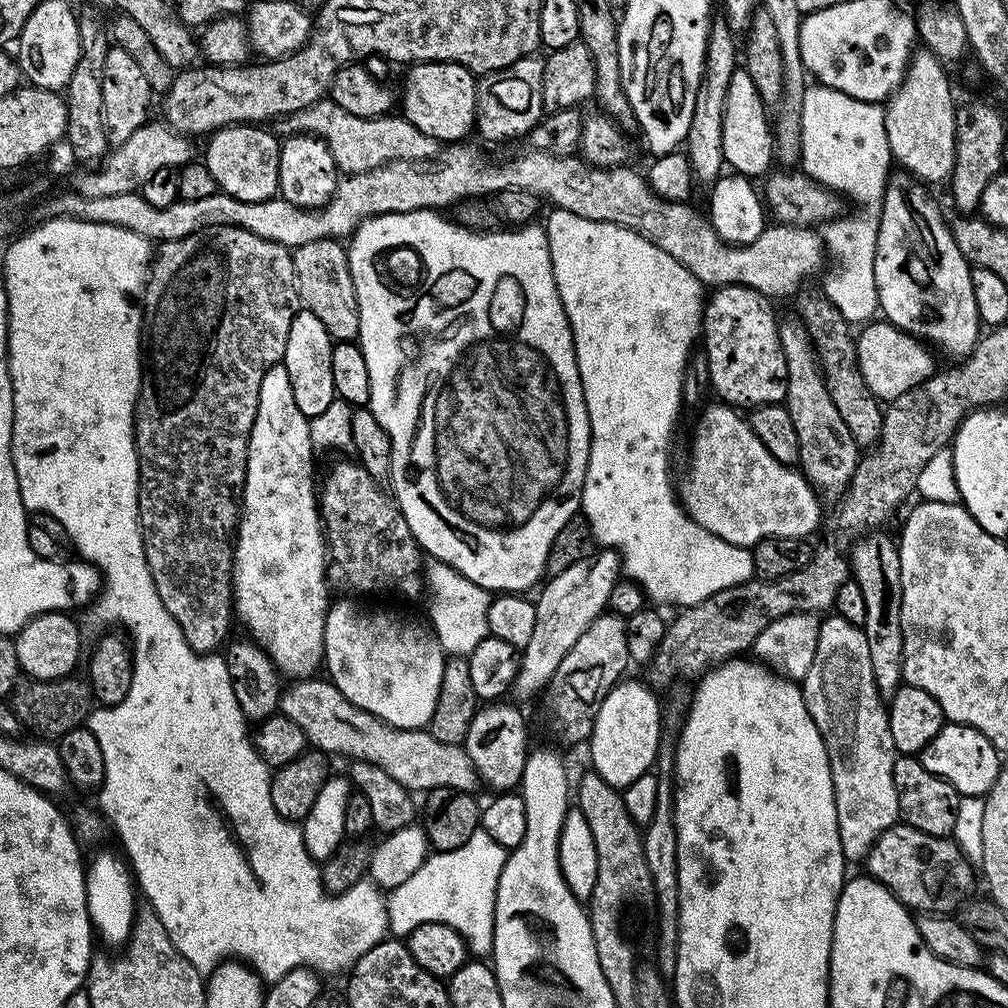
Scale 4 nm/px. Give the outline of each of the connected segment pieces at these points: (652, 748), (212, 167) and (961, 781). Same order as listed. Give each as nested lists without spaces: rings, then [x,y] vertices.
[[[627,680],[617,682],[606,694],[596,715],[590,741],[591,767],[602,778],[606,778],[610,787],[617,790],[630,786],[634,778],[642,778],[642,774],[655,765],[662,731],[662,704],[656,701],[652,693],[655,691],[647,683]]]
[[[234,124],[217,128],[207,137],[208,149],[204,152],[202,163],[213,175],[219,191],[242,202],[262,202],[277,195],[281,141],[275,140],[266,129],[264,126]]]
[[[945,723],[942,730],[918,756],[920,764],[932,774],[951,782],[963,796],[984,796],[993,788],[1002,758],[989,738],[975,725]]]

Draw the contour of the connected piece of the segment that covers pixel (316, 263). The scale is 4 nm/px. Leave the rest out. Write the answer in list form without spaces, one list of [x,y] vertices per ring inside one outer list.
[[[315,240],[303,244],[292,252],[296,293],[300,296],[303,311],[314,314],[326,326],[333,341],[352,342],[360,335],[358,298],[348,265],[348,253],[339,240]]]

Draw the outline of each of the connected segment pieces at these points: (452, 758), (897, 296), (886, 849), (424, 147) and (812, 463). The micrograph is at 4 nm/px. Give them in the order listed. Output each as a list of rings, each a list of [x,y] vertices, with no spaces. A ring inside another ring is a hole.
[[[300,678],[289,684],[292,685],[289,688],[287,685],[280,694],[279,715],[290,718],[290,722],[295,722],[298,730],[306,734],[313,749],[325,754],[333,752],[336,756],[348,756],[349,761],[366,760],[386,770],[386,774],[390,774],[394,782],[402,782],[402,786],[406,786],[413,794],[427,794],[433,788],[452,788],[455,792],[475,793],[476,787],[482,784],[480,772],[474,766],[474,762],[470,762],[470,754],[461,745],[438,742],[438,738],[434,738],[431,732],[422,728],[390,726],[374,714],[354,706],[354,702],[346,699],[327,678]]]
[[[903,170],[889,175],[880,207],[880,225],[876,234],[876,257],[874,258],[874,282],[880,299],[878,308],[883,319],[895,328],[901,328],[929,345],[949,352],[955,358],[964,358],[976,347],[982,332],[980,316],[974,306],[974,286],[970,282],[972,268],[958,250],[952,237],[952,229],[946,216],[940,213],[936,200],[921,181]]]
[[[897,822],[888,828],[877,838],[872,844],[872,849],[868,851],[866,857],[867,875],[876,880],[882,886],[886,886],[886,890],[890,890],[900,901],[904,903],[905,908],[916,914],[948,914],[953,910],[959,909],[965,900],[973,895],[972,887],[975,886],[976,880],[978,884],[978,876],[972,873],[974,868],[973,861],[965,856],[964,852],[955,839],[946,836],[935,836],[934,834],[926,834],[922,830],[918,830],[914,826]],[[936,868],[948,868],[948,873],[944,876],[944,881],[936,888]]]
[[[330,98],[283,117],[282,124],[285,133],[307,134],[324,140],[326,146],[330,146],[330,154],[334,154],[337,169],[344,174],[369,172],[390,162],[431,160],[442,147],[441,141],[430,138],[430,134],[422,134],[422,130],[405,120],[403,115],[357,118],[354,114],[346,114],[346,110],[342,110],[342,106],[338,106]]]
[[[799,318],[791,319],[781,319],[779,325],[780,345],[786,358],[788,375],[784,404],[790,414],[790,422],[794,422],[794,431],[798,433],[800,447],[798,468],[817,493],[829,492],[836,498],[848,488],[862,452],[854,442],[854,434],[850,434],[846,422],[842,422],[842,414],[838,414],[834,398],[830,398],[830,390],[826,386],[824,372],[820,368],[820,359],[816,357],[816,350],[812,347],[812,339],[806,326]]]

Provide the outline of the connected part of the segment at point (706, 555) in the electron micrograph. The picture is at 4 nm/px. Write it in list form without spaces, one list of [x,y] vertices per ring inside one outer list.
[[[552,208],[549,213],[546,231],[548,249],[552,259],[552,273],[560,301],[566,310],[566,318],[570,322],[576,361],[578,362],[578,374],[582,382],[582,394],[586,398],[586,410],[592,431],[588,469],[584,479],[584,489],[580,491],[582,516],[588,519],[586,521],[587,527],[597,545],[620,553],[623,575],[636,583],[644,591],[645,597],[649,601],[657,600],[657,602],[652,601],[657,605],[677,604],[677,609],[680,610],[692,608],[696,604],[701,604],[706,598],[718,594],[718,590],[726,590],[735,584],[745,584],[754,576],[752,548],[743,548],[737,544],[726,542],[722,538],[718,538],[718,534],[710,534],[710,530],[694,523],[686,515],[681,501],[674,495],[674,484],[672,488],[672,480],[668,477],[668,443],[672,440],[672,427],[676,424],[676,415],[679,414],[680,408],[682,409],[684,373],[694,352],[692,343],[695,340],[697,343],[698,335],[702,330],[702,317],[706,303],[705,285],[699,284],[694,278],[694,274],[690,274],[690,270],[686,270],[678,261],[670,258],[670,254],[666,254],[666,250],[654,246],[654,242],[642,238],[634,230],[610,222],[578,218],[578,214],[570,214],[570,210],[562,210],[561,208]]]

